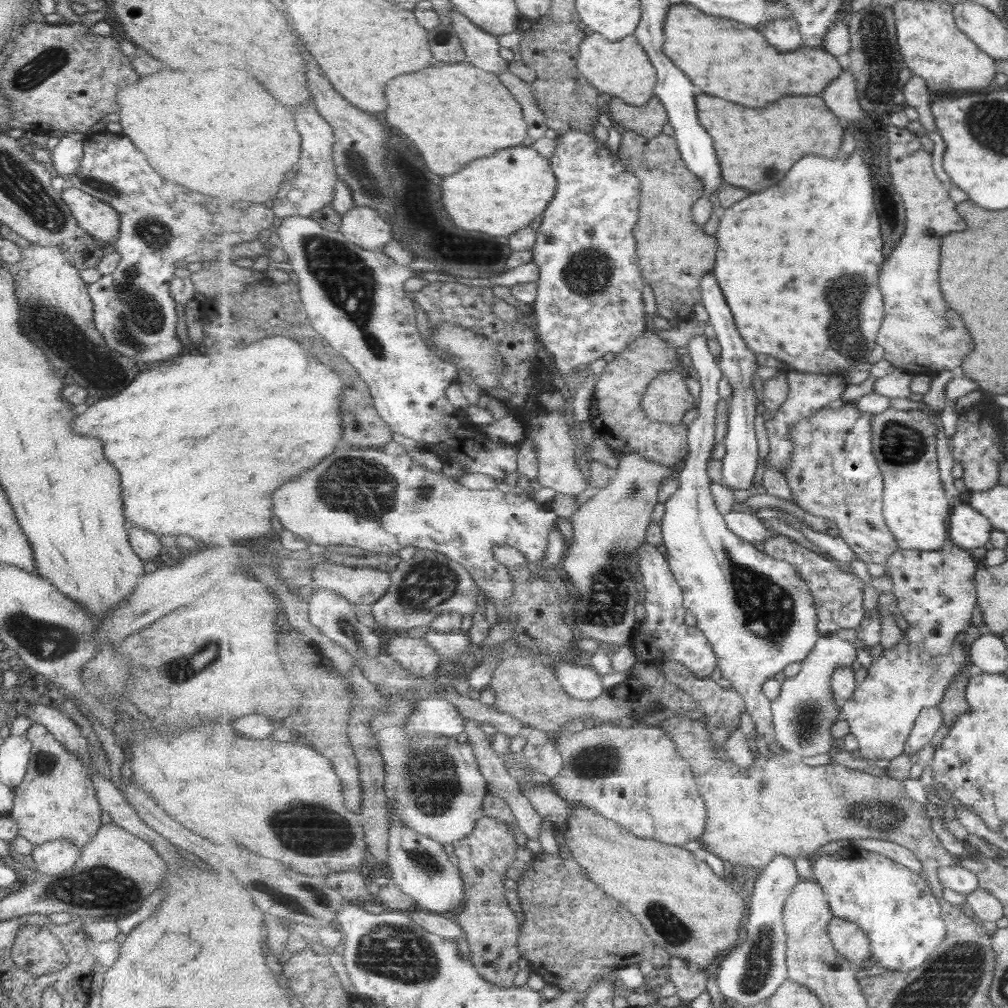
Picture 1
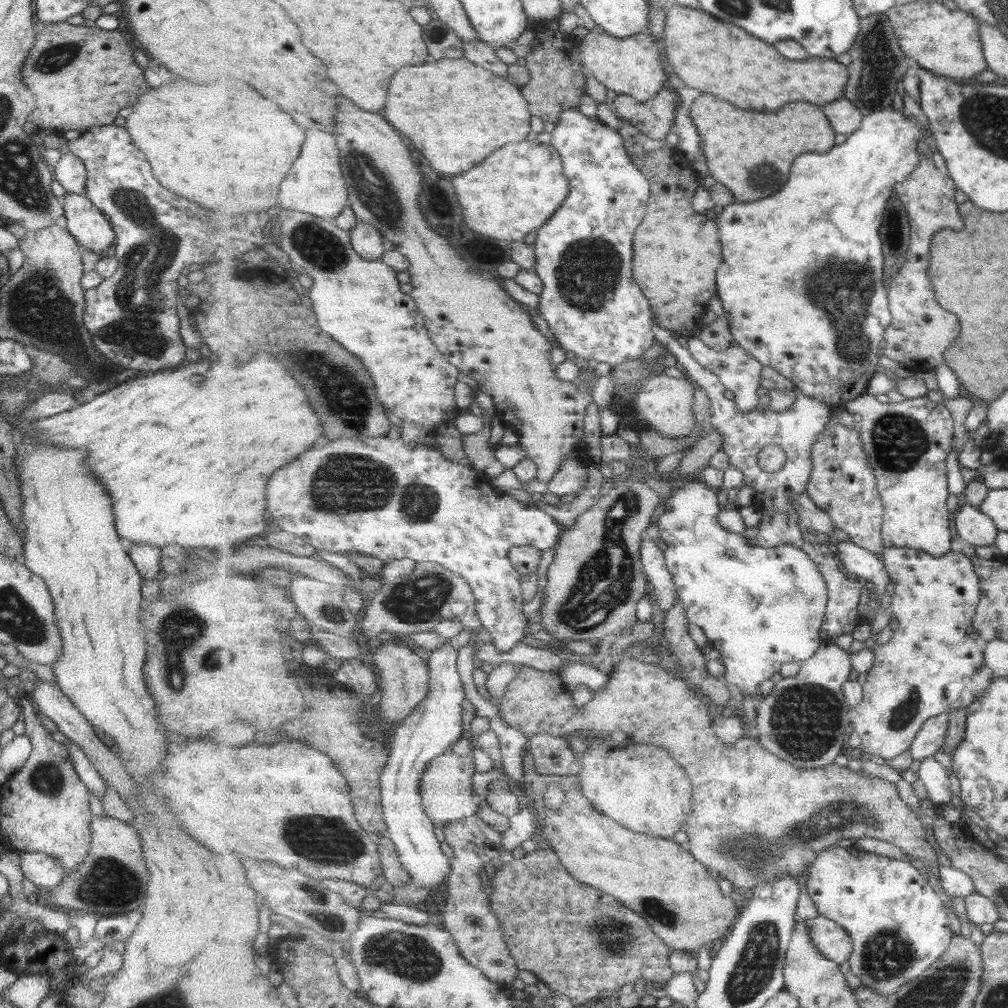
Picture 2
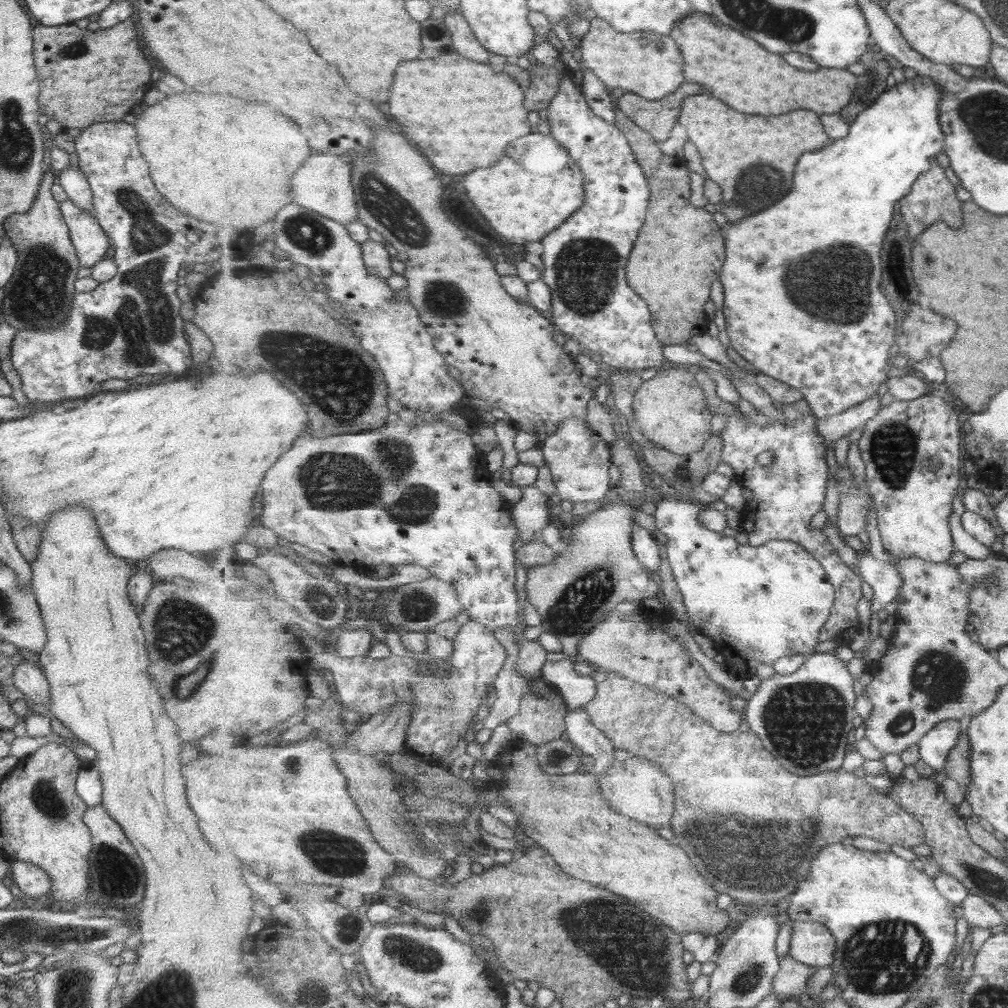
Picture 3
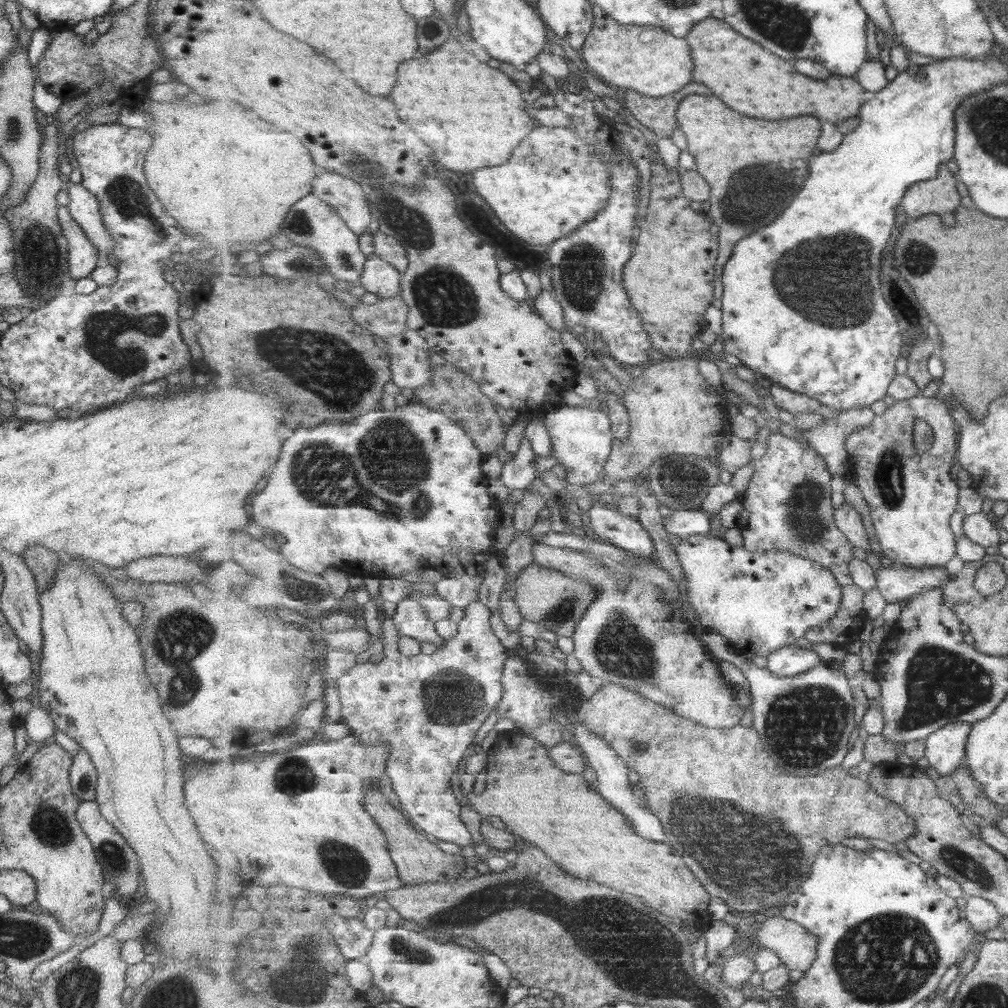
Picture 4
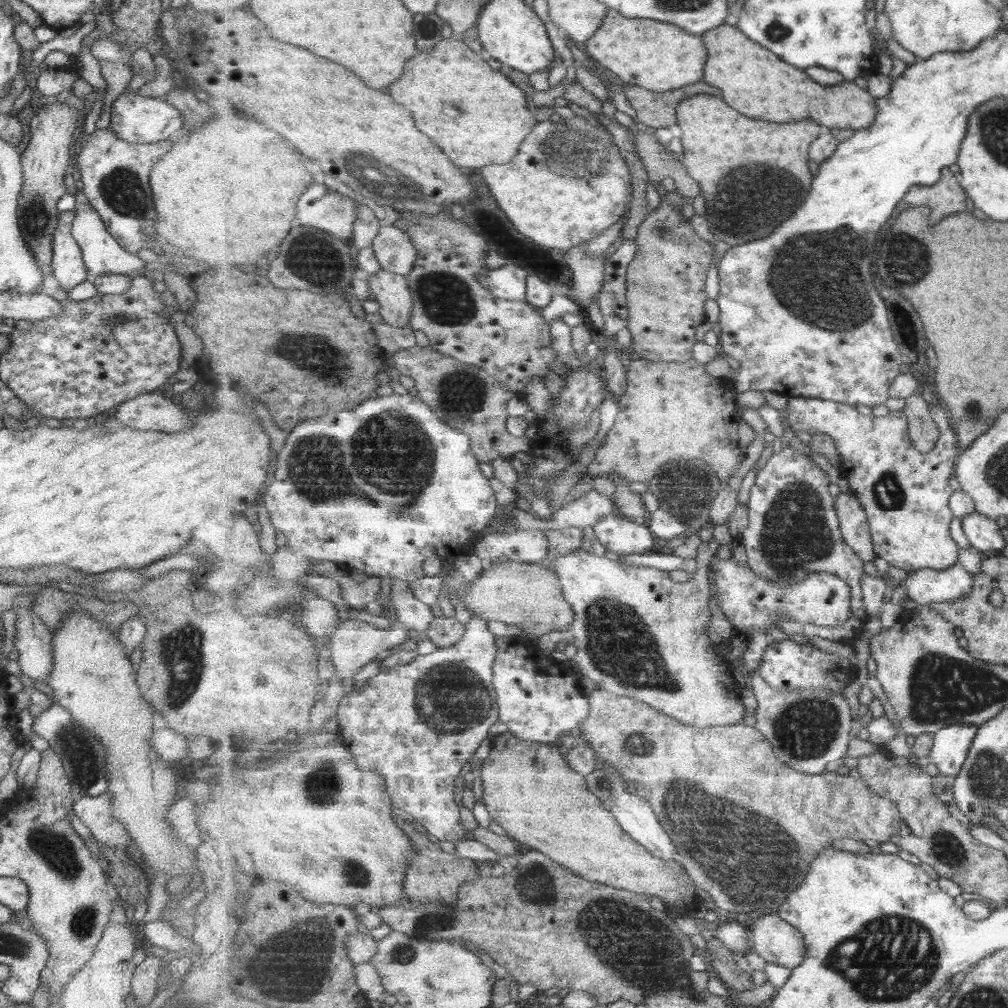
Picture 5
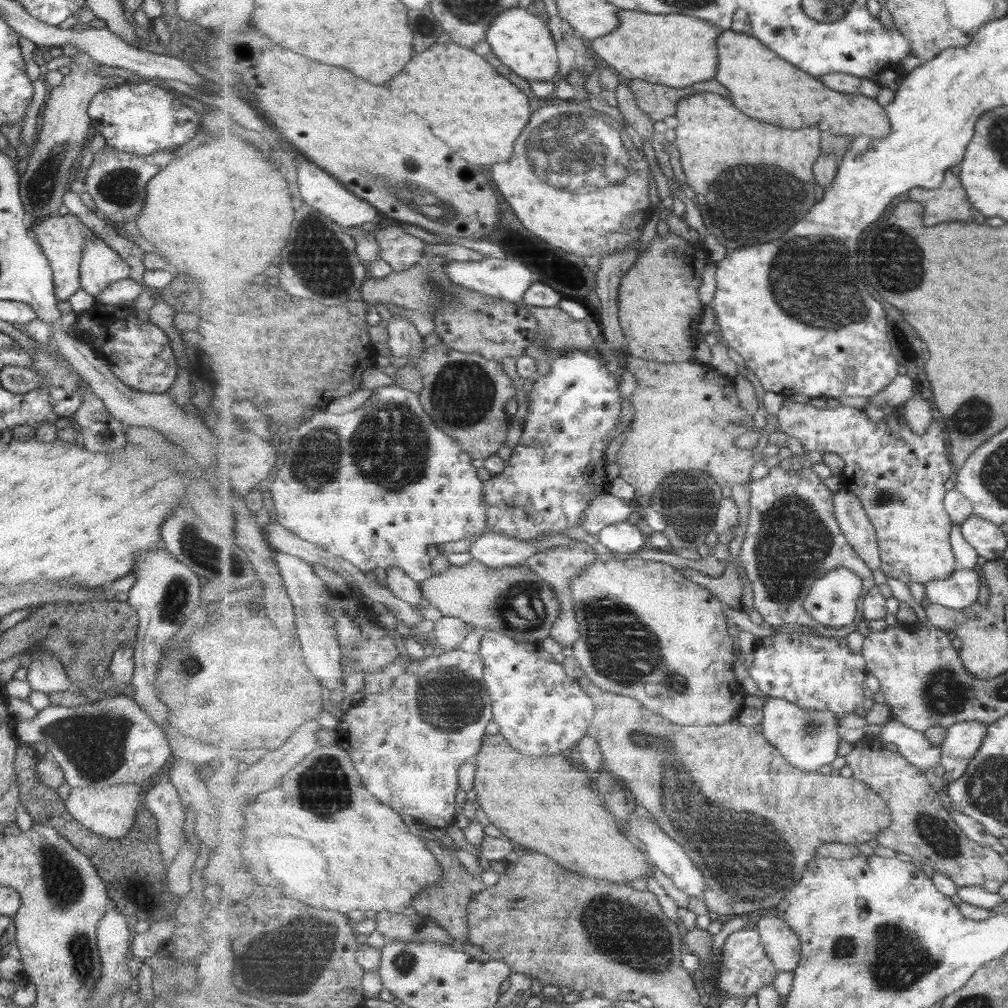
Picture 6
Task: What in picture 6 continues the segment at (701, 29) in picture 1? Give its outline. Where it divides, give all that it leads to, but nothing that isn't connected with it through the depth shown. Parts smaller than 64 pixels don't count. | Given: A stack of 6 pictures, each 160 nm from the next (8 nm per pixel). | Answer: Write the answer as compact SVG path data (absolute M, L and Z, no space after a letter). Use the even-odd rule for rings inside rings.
M724 30L718 38L718 51L719 76L715 80L729 89L735 104L749 116L779 124L781 128L811 126L854 138L885 138L891 134L888 112L876 98L831 90L811 74L779 58L778 53L771 52L771 48L751 34Z

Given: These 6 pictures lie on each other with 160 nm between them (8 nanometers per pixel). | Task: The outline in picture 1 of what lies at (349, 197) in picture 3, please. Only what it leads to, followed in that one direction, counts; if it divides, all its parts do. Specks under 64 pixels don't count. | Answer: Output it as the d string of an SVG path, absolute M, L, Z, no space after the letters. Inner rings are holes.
M313 104L307 108L299 108L297 112L299 132L302 134L302 152L299 166L294 168L294 179L282 184L272 209L279 221L291 216L311 217L313 213L332 204L335 198L335 187L338 179L336 166L333 160L336 136L334 128L317 112Z

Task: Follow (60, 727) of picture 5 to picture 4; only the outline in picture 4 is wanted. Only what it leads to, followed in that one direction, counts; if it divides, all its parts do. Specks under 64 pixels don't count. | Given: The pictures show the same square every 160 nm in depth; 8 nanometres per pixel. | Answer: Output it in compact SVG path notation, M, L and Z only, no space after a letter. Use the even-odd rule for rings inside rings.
M83 747L70 754L68 781L71 792L80 800L88 801L95 798L96 770L90 756Z

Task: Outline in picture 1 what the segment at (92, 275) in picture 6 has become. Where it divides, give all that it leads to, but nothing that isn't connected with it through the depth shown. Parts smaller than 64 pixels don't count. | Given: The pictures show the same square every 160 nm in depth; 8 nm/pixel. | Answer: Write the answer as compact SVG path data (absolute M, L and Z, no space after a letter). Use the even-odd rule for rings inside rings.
M71 132L63 134L57 145L50 150L50 169L54 175L65 178L68 174L74 174L80 165L82 144L87 134Z

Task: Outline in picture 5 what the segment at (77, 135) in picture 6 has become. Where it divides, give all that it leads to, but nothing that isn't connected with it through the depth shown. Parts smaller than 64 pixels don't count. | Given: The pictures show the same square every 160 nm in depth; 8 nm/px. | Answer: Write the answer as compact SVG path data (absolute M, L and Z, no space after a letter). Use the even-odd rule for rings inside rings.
M65 92L53 98L44 100L37 113L31 118L29 122L29 141L26 146L21 147L19 159L22 170L22 187L17 199L17 226L19 232L22 234L25 244L29 247L31 254L35 260L43 268L44 276L51 274L50 272L50 258L51 258L51 235L57 226L58 212L55 209L55 203L63 194L66 193L65 185L63 184L63 177L67 173L69 161L69 148L71 148L71 140L73 140L73 132L77 128L77 116L79 116L79 109L69 107L63 102L65 96L71 93Z

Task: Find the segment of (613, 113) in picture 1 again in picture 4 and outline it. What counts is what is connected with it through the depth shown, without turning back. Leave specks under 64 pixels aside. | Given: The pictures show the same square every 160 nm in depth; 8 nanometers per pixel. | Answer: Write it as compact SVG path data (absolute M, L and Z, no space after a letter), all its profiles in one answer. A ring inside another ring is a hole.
M692 81L681 90L659 98L644 95L633 89L624 89L623 102L622 96L618 96L618 100L636 120L660 138L670 137L675 128L680 129L677 110L686 96L708 94L711 94L711 90L706 84Z

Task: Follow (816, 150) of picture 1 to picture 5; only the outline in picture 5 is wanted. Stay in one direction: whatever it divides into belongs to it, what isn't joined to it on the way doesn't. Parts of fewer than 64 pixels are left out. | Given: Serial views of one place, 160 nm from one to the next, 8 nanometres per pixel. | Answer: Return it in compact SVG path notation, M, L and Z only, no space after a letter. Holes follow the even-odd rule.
M703 93L679 103L677 124L683 132L682 161L688 173L701 185L701 195L706 203L705 219L710 232L715 234L718 240L725 240L731 246L735 246L765 238L785 220L789 220L789 216L809 196L811 182L816 177L814 165L811 163L809 166L809 150L811 144L825 131L818 122L807 119L789 124L777 124L777 122L753 120L731 108L723 98ZM761 172L767 172L763 180L753 182L753 176L761 176Z

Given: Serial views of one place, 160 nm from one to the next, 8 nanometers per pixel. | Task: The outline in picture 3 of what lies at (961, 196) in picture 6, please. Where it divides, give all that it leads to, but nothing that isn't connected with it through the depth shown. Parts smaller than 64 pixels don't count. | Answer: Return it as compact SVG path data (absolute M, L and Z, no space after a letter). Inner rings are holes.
M932 159L931 170L919 176L912 191L906 198L901 199L899 205L914 240L919 234L923 234L923 230L927 230L931 224L935 224L939 220L951 224L951 228L961 228L965 224L966 217L962 210L964 202L957 198L955 185L947 179L945 170L934 159Z

